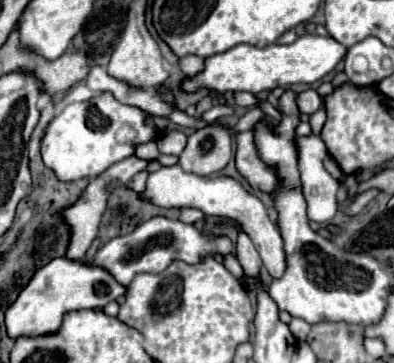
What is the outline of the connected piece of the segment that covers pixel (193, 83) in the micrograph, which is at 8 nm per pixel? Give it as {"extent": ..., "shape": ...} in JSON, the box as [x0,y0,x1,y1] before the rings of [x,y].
{"extent":[181,34,347,94],"shape":[[[303,34],[289,46],[271,44],[265,48],[255,48],[251,44],[239,44],[223,54],[209,56],[205,60],[205,70],[195,78],[183,80],[181,88],[187,92],[195,92],[197,88],[207,88],[221,94],[239,92],[239,90],[259,94],[263,90],[273,90],[277,86],[285,88],[297,82],[313,84],[323,76],[327,76],[329,72],[333,72],[337,64],[345,58],[345,54],[347,54],[347,46],[339,44],[331,36],[317,36],[317,34]]]}

